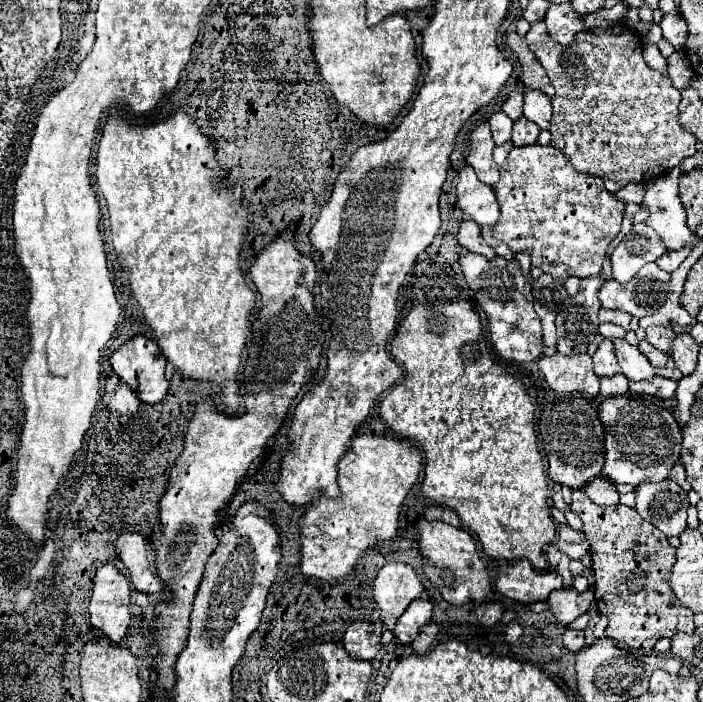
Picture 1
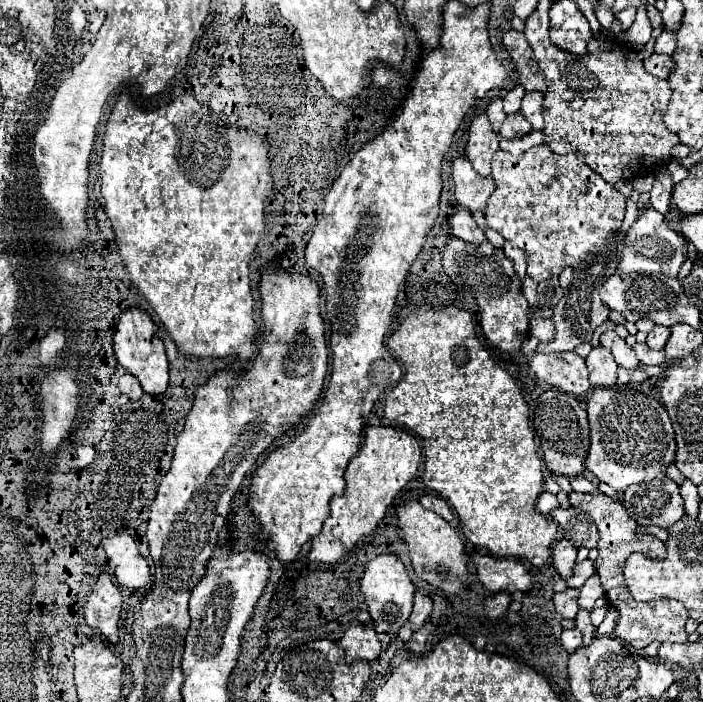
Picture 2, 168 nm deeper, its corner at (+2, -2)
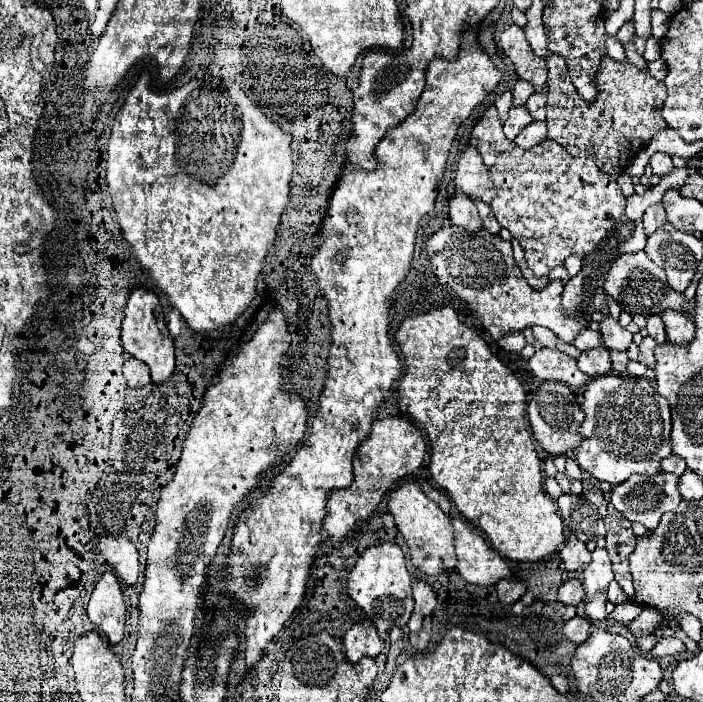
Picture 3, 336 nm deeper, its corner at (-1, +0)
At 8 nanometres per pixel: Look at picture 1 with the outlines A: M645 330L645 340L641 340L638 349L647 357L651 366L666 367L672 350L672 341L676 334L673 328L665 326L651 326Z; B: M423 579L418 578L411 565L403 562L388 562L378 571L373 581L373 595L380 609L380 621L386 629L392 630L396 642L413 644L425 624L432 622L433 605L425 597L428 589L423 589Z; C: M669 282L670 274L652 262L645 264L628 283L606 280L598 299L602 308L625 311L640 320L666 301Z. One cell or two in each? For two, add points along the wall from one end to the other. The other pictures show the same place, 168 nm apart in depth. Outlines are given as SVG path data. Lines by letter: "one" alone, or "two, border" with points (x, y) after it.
A: two, border (645, 340), (664, 353), (669, 354)
B: two, border (424, 597), (415, 598), (408, 605), (394, 623), (392, 630)
C: one

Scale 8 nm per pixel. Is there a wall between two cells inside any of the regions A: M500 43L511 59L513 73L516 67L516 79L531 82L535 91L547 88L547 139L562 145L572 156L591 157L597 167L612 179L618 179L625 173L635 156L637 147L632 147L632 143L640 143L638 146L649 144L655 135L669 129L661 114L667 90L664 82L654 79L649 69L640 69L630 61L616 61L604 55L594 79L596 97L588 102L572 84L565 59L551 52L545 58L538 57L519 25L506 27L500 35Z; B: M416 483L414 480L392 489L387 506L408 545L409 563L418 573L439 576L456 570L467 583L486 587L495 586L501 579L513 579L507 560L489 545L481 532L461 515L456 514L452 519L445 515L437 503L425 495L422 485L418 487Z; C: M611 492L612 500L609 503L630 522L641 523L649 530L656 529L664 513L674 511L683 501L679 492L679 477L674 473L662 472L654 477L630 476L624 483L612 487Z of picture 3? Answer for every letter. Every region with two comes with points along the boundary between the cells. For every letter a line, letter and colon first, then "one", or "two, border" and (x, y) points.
A: two, border (545, 58), (548, 69), (544, 83), (546, 86)
B: two, border (451, 519), (454, 552), (457, 559), (455, 569)
C: one

